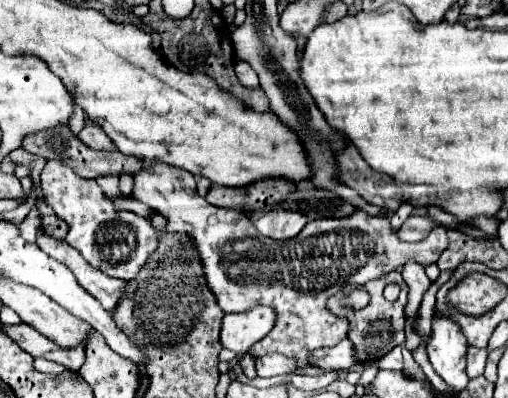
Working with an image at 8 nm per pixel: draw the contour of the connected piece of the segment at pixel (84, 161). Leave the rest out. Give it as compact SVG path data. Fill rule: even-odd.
M58 126L58 130L46 130L42 134L34 134L34 138L28 138L22 144L24 150L28 150L30 154L42 156L46 160L62 160L62 162L70 162L70 168L82 176L82 178L98 178L98 176L106 176L106 174L136 174L140 170L144 170L144 164L138 158L130 158L124 156L122 152L98 152L98 150L90 150L86 144L82 144L68 126Z

